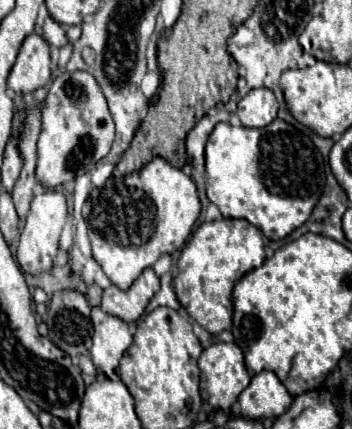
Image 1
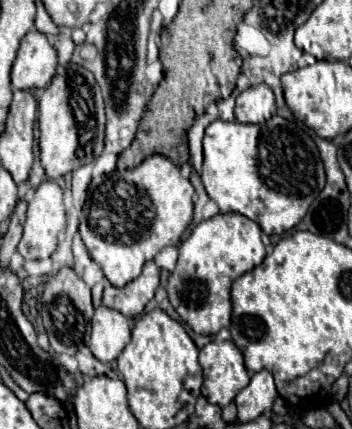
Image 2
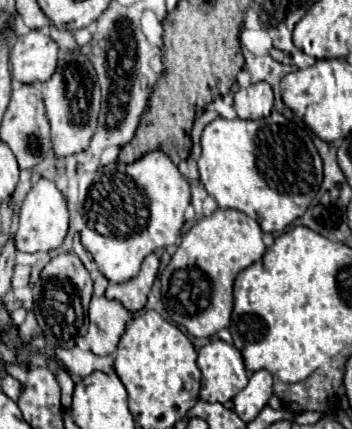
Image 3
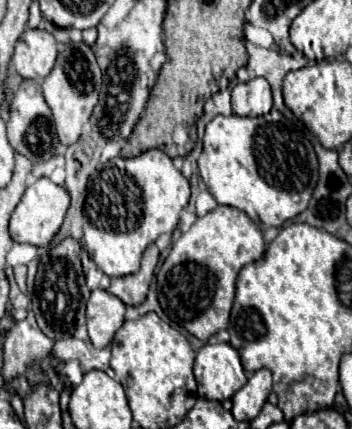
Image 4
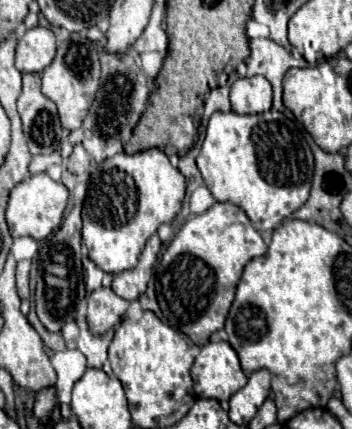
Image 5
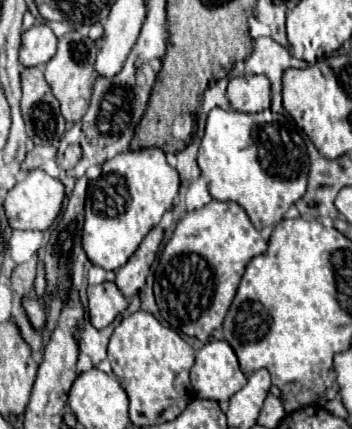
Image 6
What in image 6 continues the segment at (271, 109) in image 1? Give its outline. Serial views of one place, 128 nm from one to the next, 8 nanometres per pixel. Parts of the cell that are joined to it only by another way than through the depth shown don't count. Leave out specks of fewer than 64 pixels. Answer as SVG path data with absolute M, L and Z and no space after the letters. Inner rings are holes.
M266 76L230 78L226 96L238 112L262 112L270 108L270 80Z

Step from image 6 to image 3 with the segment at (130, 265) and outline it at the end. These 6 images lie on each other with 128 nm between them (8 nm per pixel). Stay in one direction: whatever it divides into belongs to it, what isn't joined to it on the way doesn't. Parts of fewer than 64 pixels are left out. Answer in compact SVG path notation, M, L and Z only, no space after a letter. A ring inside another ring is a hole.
M148 254L142 262L140 274L122 284L108 284L106 296L110 300L120 300L124 308L128 308L130 312L138 312L146 304L146 296L156 280L156 272L158 272L158 256Z

